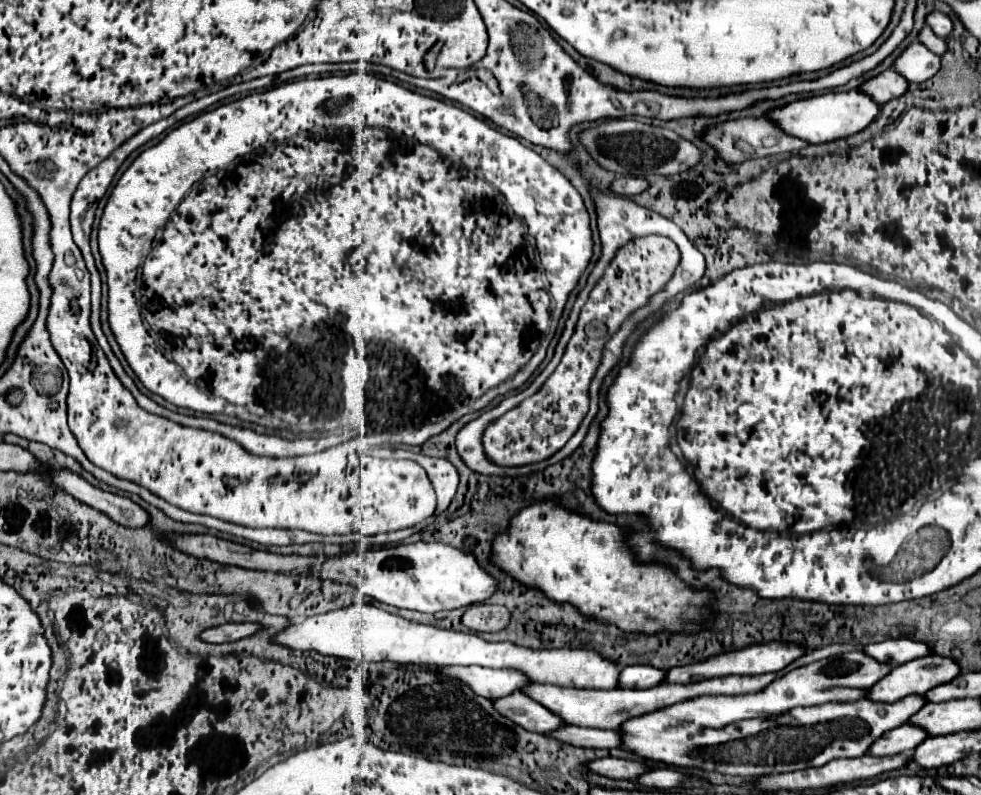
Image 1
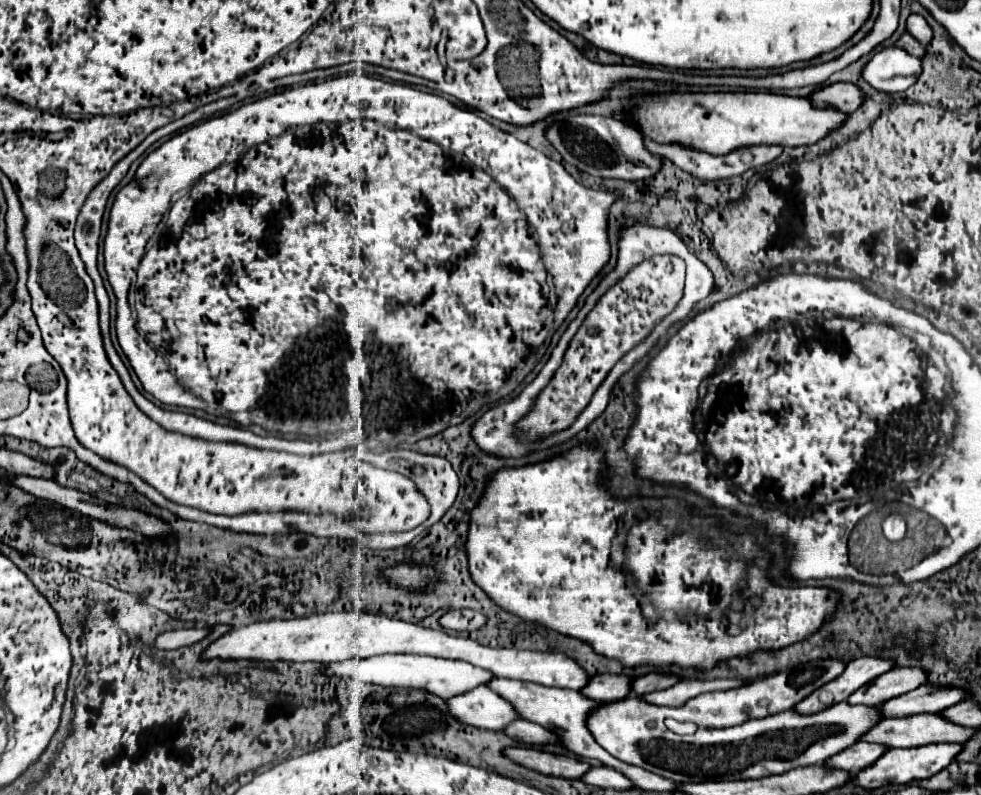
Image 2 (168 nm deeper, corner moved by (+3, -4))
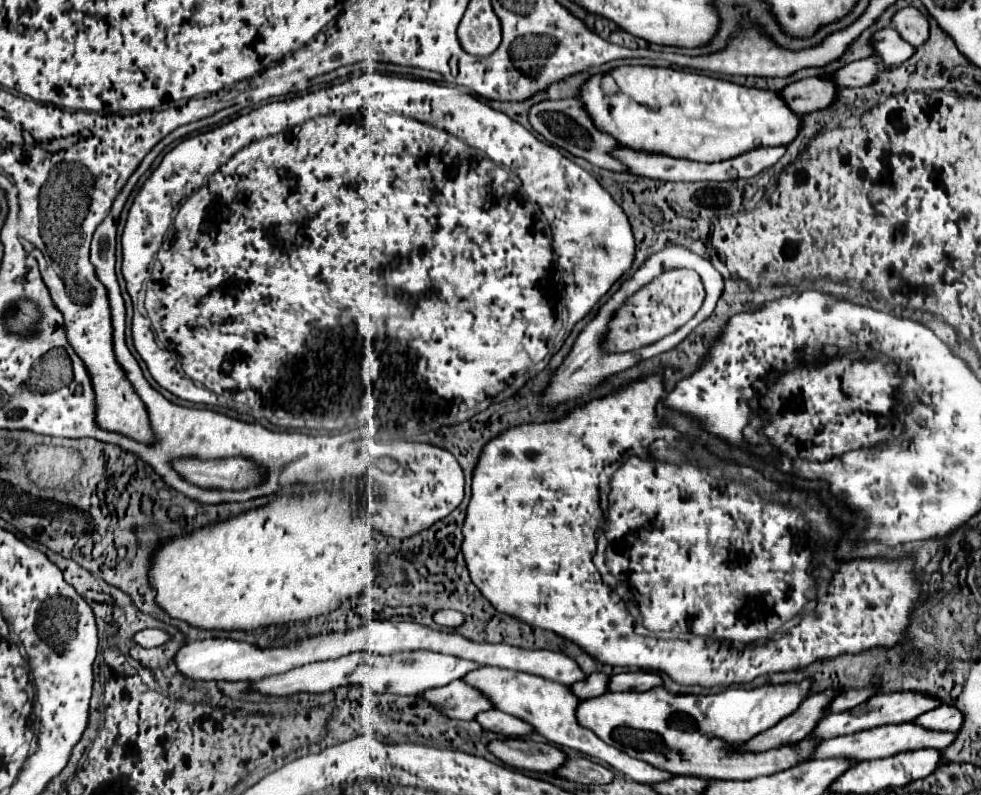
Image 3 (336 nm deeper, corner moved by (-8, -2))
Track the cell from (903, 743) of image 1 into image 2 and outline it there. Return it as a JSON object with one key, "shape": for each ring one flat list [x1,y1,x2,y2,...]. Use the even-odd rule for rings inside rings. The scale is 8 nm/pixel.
{"shape":[[858,741,850,749,828,759,826,765,838,767,838,769,848,769,852,773,860,773,862,769,874,765,874,761,878,761,878,757,882,757,886,751,888,751,886,745,874,745,868,741]]}

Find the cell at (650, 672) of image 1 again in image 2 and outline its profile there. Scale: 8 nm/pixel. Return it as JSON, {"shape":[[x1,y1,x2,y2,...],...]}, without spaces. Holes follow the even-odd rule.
{"shape":[[612,673,594,675,590,683,582,689,582,693,590,699,610,703,610,701,618,701,630,695,630,681,632,677,628,675,612,675]]}

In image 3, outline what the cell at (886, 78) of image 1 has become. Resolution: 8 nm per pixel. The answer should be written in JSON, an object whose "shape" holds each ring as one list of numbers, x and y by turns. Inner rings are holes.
{"shape":[[801,79,783,87,779,95,785,99,787,107,793,113,803,115,825,109,829,103,833,103,833,99,837,97,837,89,825,79]]}

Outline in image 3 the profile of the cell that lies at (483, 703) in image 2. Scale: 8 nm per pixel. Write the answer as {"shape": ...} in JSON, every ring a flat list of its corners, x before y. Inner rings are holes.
{"shape":[[461,681,423,691,417,697,425,699,427,703,433,703,433,707,437,707,443,715,447,715,451,719,469,721,469,719,475,719,477,713,493,709,483,693,479,693,477,689,473,689]]}

